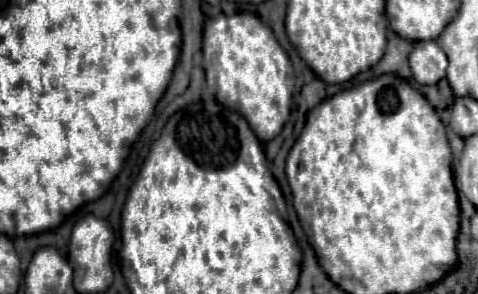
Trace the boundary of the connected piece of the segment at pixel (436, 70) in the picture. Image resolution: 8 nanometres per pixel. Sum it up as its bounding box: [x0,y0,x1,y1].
[410,41,446,85]

